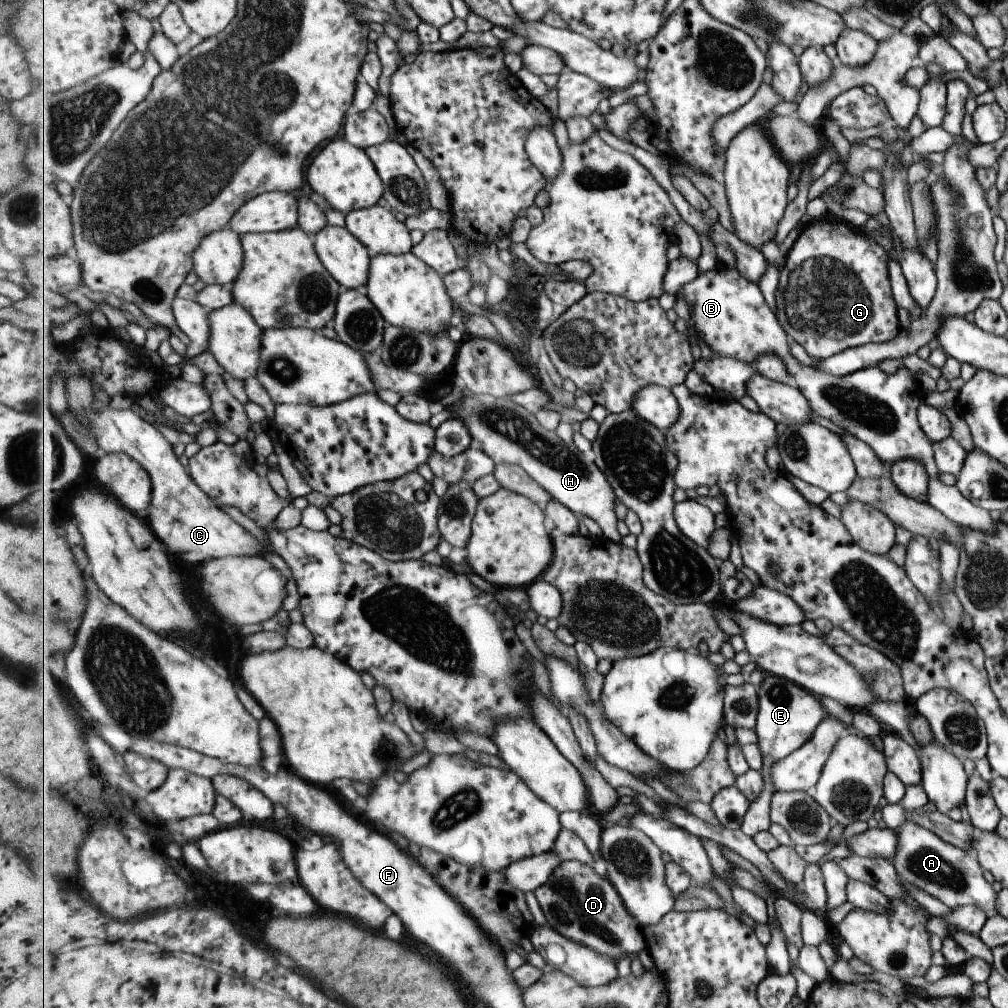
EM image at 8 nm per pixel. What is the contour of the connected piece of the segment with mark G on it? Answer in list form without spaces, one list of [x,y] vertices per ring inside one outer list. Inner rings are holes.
[[[815,219],[799,233],[780,271],[776,315],[791,340],[797,341],[811,358],[825,360],[847,348],[881,343],[897,336],[901,329],[897,307],[891,296],[887,275],[888,254],[875,240],[863,236],[845,220],[827,222]]]

